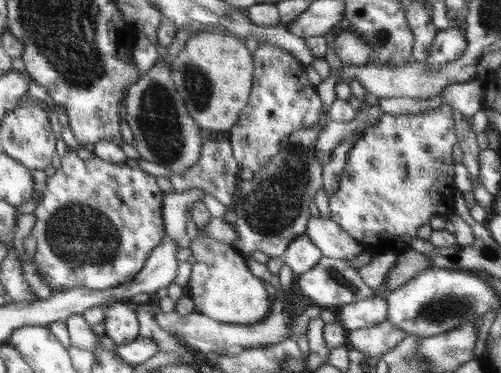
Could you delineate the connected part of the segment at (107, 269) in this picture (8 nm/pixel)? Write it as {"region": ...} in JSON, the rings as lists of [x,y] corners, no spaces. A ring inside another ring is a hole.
{"region":[[[69,147],[67,154],[61,159],[61,168],[47,179],[45,184],[45,191],[40,194],[41,201],[37,203],[37,209],[33,212],[37,220],[35,226],[30,231],[36,238],[37,248],[34,255],[34,263],[38,269],[38,275],[46,280],[51,290],[52,288],[63,287],[64,289],[71,289],[73,287],[85,287],[88,289],[105,290],[108,288],[119,286],[124,282],[132,281],[145,266],[147,258],[153,252],[153,249],[163,240],[165,232],[164,216],[163,216],[163,202],[165,192],[161,190],[156,183],[156,178],[152,176],[148,168],[131,168],[125,163],[117,164],[117,162],[107,162],[101,160],[96,155],[89,159],[81,159],[76,155],[76,150]]]}

